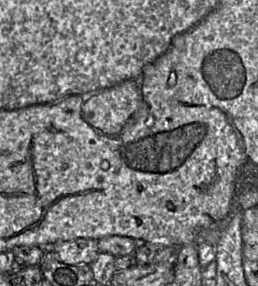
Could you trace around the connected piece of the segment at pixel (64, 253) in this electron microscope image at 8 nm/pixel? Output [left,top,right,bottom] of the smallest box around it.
[48,238,100,265]

